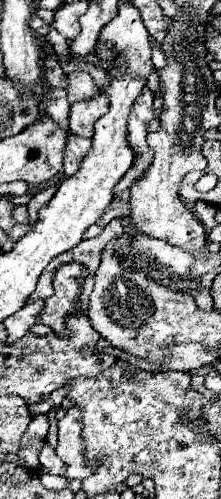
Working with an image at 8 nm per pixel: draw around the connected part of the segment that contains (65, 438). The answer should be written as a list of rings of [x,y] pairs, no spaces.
[[[72,406],[66,415],[58,421],[58,444],[56,453],[68,466],[66,478],[82,480],[92,470],[86,466],[86,458],[82,454],[82,415],[77,406]]]

